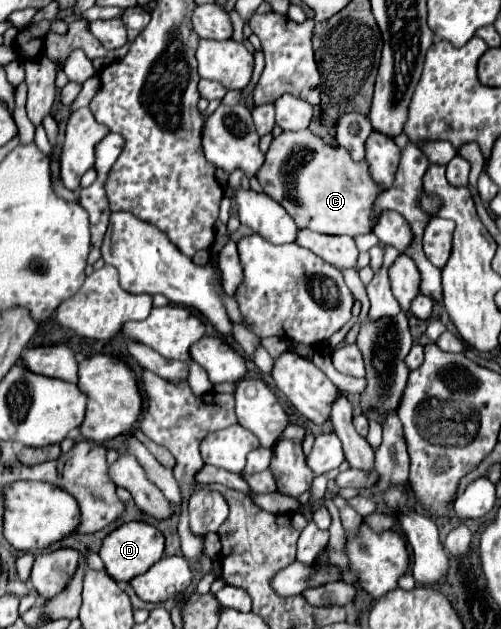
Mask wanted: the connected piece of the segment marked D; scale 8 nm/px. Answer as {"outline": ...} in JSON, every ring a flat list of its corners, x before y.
{"outline":[[127,522,117,530,113,530,103,540,99,556,105,562,105,570,113,580,129,582,135,576,143,574,147,568,151,568,151,564,155,564,163,556,163,550,165,550,165,538,155,526,147,522]]}

